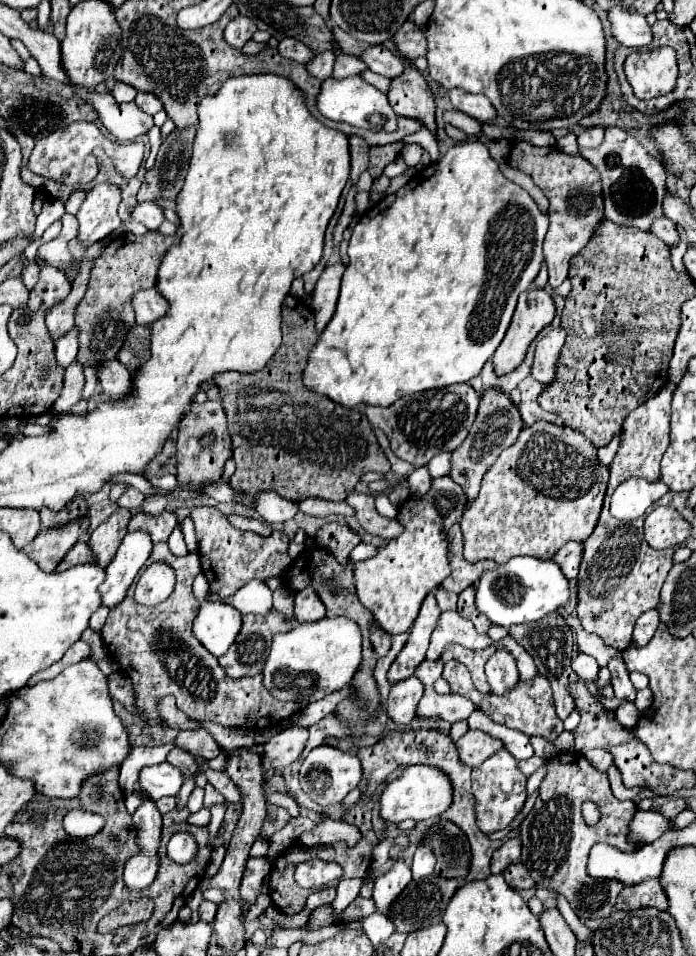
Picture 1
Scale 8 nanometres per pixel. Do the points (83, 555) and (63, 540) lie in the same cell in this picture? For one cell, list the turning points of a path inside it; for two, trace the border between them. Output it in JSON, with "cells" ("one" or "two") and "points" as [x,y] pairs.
{"cells":"two","points":[[55,572],[56,567],[66,556],[66,553],[82,538]]}

